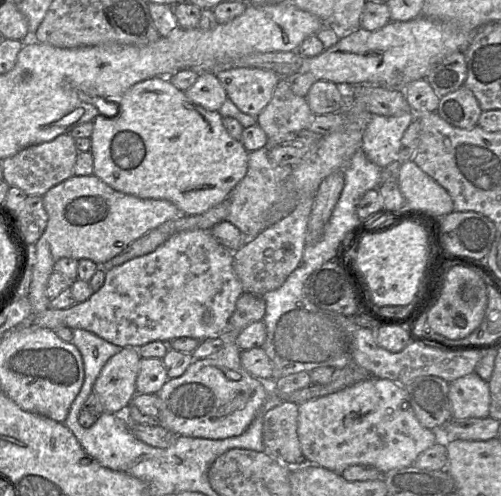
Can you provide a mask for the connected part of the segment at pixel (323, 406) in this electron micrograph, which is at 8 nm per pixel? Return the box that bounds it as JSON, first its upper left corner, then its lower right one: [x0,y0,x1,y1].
[297,376,441,475]

